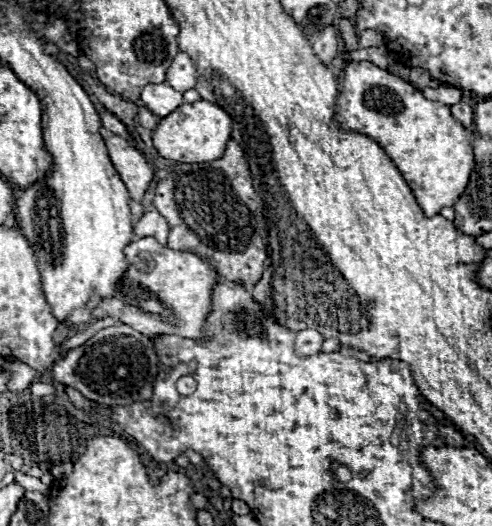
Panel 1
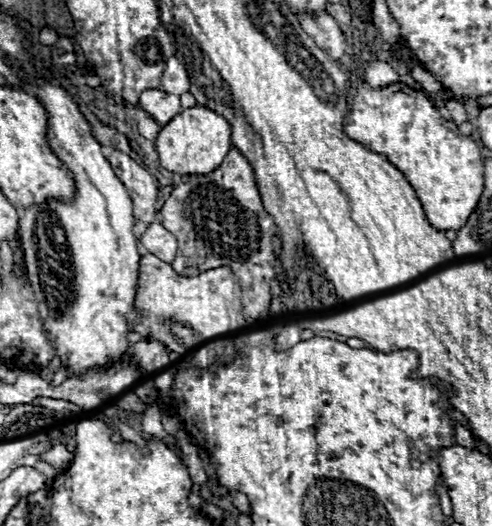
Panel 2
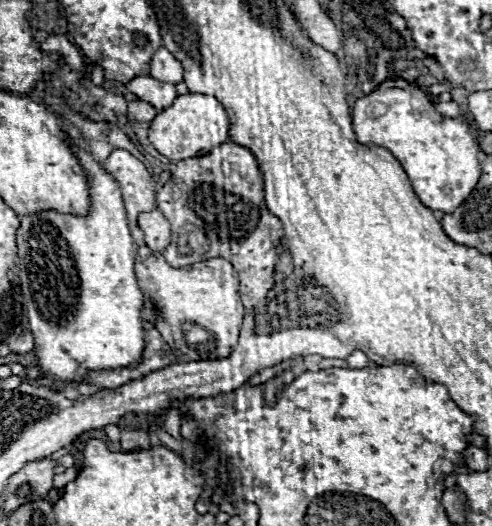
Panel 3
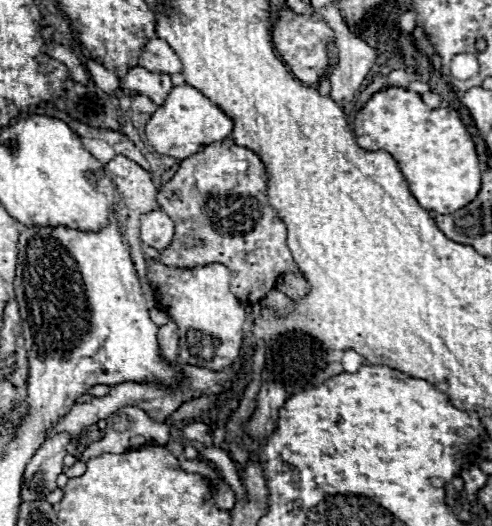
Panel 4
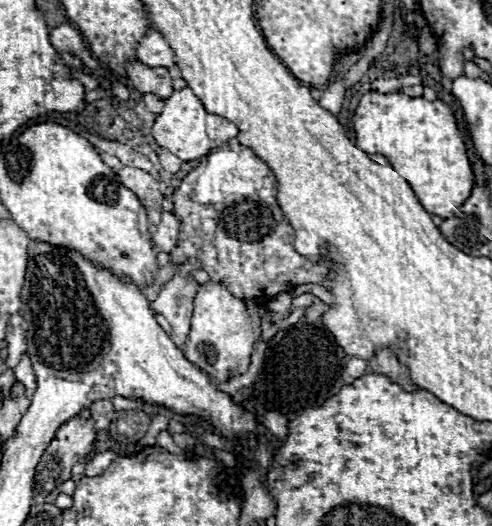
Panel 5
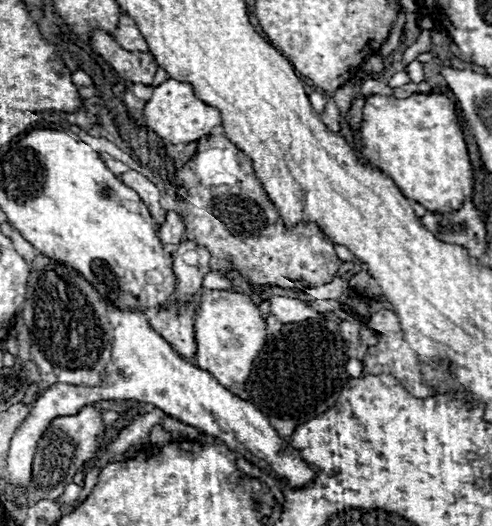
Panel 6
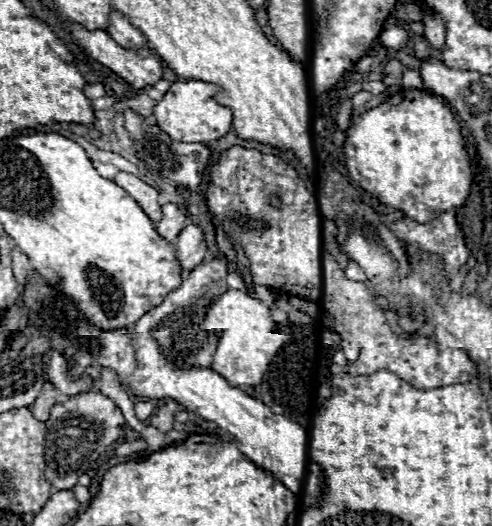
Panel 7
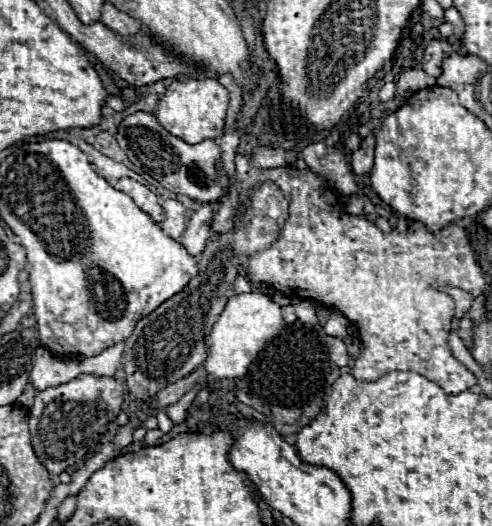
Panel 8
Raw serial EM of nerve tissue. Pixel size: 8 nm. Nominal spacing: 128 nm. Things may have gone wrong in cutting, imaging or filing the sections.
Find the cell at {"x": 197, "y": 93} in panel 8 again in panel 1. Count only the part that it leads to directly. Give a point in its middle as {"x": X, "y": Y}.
{"x": 197, "y": 132}

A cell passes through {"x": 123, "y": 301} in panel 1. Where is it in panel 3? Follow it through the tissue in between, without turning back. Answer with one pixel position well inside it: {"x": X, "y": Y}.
{"x": 201, "y": 303}

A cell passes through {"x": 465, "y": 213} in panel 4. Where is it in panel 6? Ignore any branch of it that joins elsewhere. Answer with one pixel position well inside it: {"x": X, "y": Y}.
{"x": 466, "y": 228}

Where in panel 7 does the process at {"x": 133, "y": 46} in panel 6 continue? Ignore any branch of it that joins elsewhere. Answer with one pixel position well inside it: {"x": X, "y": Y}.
{"x": 121, "y": 29}

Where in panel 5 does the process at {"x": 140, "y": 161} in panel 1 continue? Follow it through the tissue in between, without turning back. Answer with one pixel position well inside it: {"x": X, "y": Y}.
{"x": 138, "y": 180}

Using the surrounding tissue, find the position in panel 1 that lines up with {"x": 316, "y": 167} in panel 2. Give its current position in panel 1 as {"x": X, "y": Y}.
{"x": 314, "y": 162}

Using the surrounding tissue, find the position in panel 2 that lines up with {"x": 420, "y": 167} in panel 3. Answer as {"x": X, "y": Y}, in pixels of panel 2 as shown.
{"x": 425, "y": 182}

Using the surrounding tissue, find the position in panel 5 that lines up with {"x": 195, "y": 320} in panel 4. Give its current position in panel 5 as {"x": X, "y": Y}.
{"x": 202, "y": 325}

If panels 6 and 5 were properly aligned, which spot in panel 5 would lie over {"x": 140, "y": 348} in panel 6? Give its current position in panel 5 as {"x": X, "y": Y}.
{"x": 140, "y": 349}

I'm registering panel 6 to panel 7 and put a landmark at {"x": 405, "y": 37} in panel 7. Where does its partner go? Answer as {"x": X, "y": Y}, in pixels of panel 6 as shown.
{"x": 420, "y": 34}

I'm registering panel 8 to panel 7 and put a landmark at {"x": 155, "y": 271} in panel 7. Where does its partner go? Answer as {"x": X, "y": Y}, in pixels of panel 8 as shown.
{"x": 156, "y": 271}

